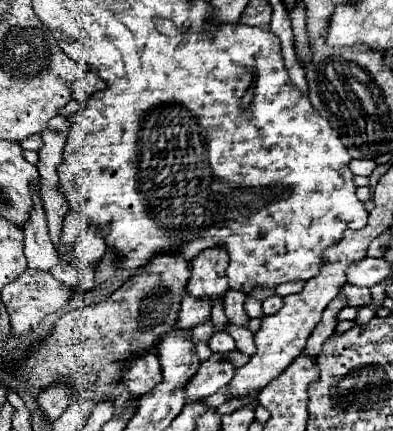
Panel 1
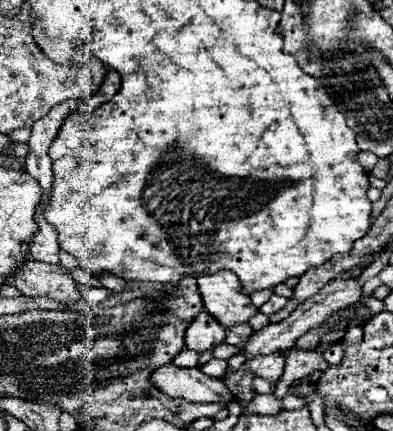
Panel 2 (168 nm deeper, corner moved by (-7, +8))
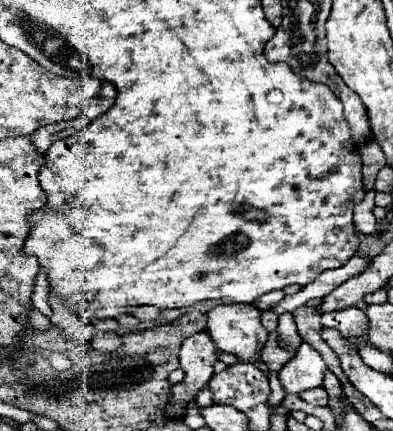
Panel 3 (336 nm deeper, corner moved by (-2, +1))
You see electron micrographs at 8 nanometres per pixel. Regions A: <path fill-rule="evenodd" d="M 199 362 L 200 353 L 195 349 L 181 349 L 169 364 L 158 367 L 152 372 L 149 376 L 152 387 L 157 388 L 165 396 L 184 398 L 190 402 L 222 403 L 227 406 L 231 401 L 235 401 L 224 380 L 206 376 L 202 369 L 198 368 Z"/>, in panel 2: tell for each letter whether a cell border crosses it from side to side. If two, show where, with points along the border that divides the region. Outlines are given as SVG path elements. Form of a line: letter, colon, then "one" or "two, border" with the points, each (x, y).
A: two, border (170, 361), (178, 366), (197, 367)

